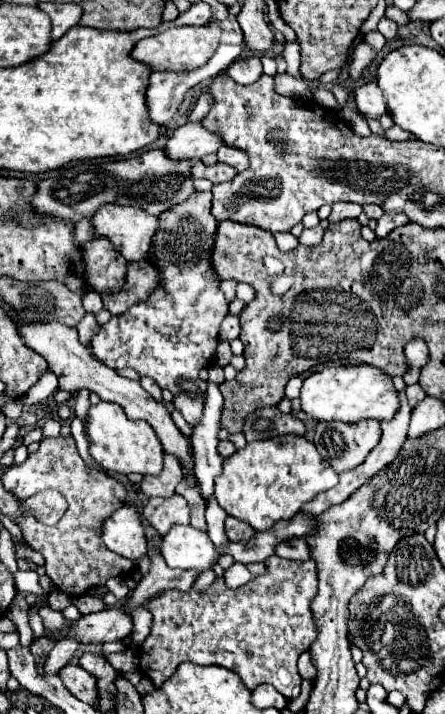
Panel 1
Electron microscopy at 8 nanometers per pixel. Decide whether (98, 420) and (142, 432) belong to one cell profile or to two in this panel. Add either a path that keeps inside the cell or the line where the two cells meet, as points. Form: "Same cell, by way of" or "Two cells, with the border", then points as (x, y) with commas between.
Same cell, by way of (120, 425)

